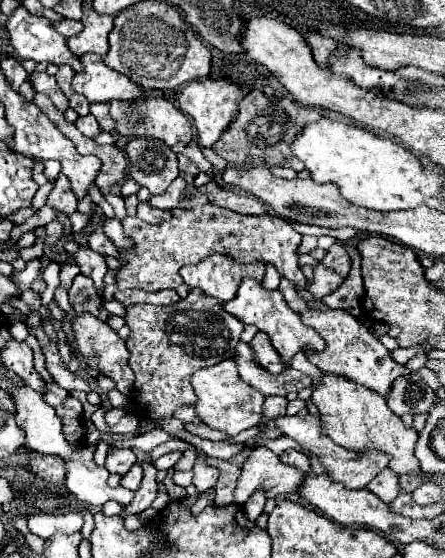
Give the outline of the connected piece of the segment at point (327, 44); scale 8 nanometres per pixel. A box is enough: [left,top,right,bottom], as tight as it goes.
[307,29,337,69]

